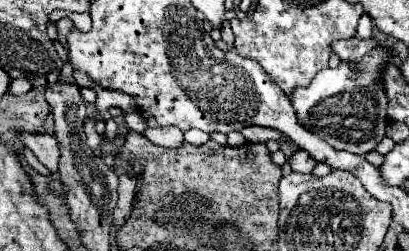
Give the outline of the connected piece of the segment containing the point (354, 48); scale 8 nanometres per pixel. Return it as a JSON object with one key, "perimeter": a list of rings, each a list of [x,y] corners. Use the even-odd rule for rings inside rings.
{"perimeter":[[[348,38],[348,40],[336,40],[330,44],[332,50],[344,60],[348,62],[354,70],[358,68],[358,62],[364,54],[368,54],[370,50],[374,50],[378,46],[376,40],[358,40],[358,38]]]}

